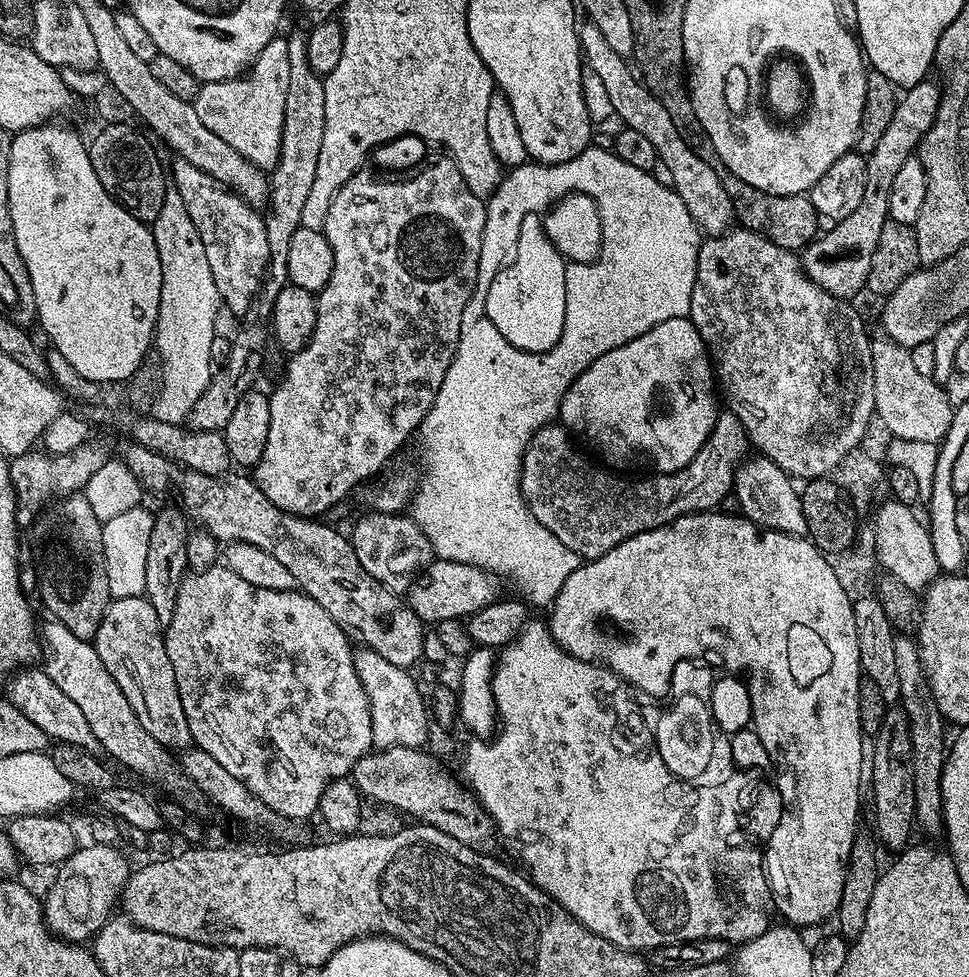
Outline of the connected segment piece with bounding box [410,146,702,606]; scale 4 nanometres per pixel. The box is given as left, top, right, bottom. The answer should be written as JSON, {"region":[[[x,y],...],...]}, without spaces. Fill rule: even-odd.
{"region":[[[589,146],[582,154],[578,154],[578,158],[570,158],[570,162],[562,162],[561,164],[537,164],[535,162],[525,162],[518,165],[517,168],[511,169],[501,179],[500,184],[492,192],[491,196],[487,197],[486,207],[484,213],[486,214],[486,226],[484,227],[484,233],[482,234],[482,254],[480,255],[480,261],[478,262],[478,278],[476,279],[476,288],[472,292],[472,297],[466,302],[466,310],[462,310],[462,322],[460,323],[460,341],[456,347],[456,356],[450,362],[450,370],[446,370],[446,378],[442,378],[442,386],[438,390],[438,398],[434,398],[434,406],[426,414],[426,418],[420,423],[418,429],[418,440],[420,436],[420,464],[424,467],[424,477],[419,477],[416,485],[416,490],[412,498],[410,505],[410,515],[412,520],[420,527],[422,534],[426,534],[426,538],[430,542],[433,553],[439,559],[449,560],[450,562],[458,562],[459,564],[473,564],[479,568],[484,568],[487,572],[495,574],[497,577],[503,578],[506,576],[508,579],[513,580],[516,583],[516,588],[521,597],[529,605],[535,606],[535,604],[544,604],[544,606],[550,606],[556,600],[556,595],[562,590],[562,586],[566,582],[566,578],[570,578],[570,574],[574,574],[574,570],[580,567],[582,563],[582,557],[578,555],[574,550],[570,550],[570,546],[562,546],[562,542],[558,542],[558,538],[554,538],[554,534],[550,534],[550,530],[546,530],[546,526],[542,526],[542,522],[538,522],[538,518],[534,518],[534,514],[528,508],[528,503],[524,500],[524,495],[520,489],[520,467],[524,461],[524,451],[527,450],[528,444],[534,438],[536,429],[545,428],[547,424],[553,423],[560,415],[560,403],[562,398],[566,394],[566,390],[570,387],[573,382],[578,378],[578,374],[582,374],[590,366],[590,362],[594,362],[598,358],[602,358],[602,354],[606,354],[610,350],[618,350],[618,346],[626,346],[626,342],[630,342],[634,338],[638,338],[642,334],[646,334],[646,330],[650,330],[654,326],[658,326],[658,322],[666,322],[666,318],[682,318],[688,315],[690,310],[690,294],[694,290],[694,278],[696,277],[696,267],[698,266],[698,250],[702,243],[702,233],[697,228],[694,218],[690,218],[690,210],[686,210],[686,205],[682,203],[680,195],[674,191],[663,179],[662,181],[656,177],[656,174],[647,172],[646,170],[637,170],[635,166],[630,166],[627,162],[622,162],[622,158],[618,158],[616,153],[609,150],[607,147],[596,148],[597,146]],[[566,188],[584,188],[588,190],[600,204],[600,220],[604,222],[604,254],[600,258],[600,262],[596,266],[574,266],[574,264],[560,264],[558,256],[554,254],[554,250],[550,248],[550,244],[542,238],[540,234],[540,226],[538,226],[538,220],[536,216],[524,216],[528,210],[534,210],[534,208],[542,208],[544,204],[548,204],[552,198],[556,198],[558,194],[562,194]]]}

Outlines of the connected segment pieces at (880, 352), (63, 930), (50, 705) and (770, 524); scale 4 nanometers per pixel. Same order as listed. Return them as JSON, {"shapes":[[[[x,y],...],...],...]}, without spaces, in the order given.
{"shapes":[[[[880,334],[872,340],[872,365],[874,366],[875,415],[884,423],[889,437],[910,442],[934,442],[939,445],[946,430],[950,430],[953,401],[948,401],[945,389],[931,376],[917,371],[909,349]]],[[[93,842],[86,844],[85,848],[84,845],[77,847],[76,853],[55,869],[56,877],[53,878],[48,893],[42,896],[44,925],[53,936],[59,936],[62,940],[71,940],[73,944],[91,941],[100,931],[101,926],[110,919],[113,915],[112,907],[117,907],[120,893],[123,892],[130,875],[128,860],[119,852],[116,844],[102,845]]],[[[28,666],[23,670],[17,671],[9,679],[6,685],[6,698],[42,730],[49,739],[62,744],[73,744],[82,750],[93,754],[101,751],[98,738],[94,738],[94,730],[86,723],[86,718],[82,715],[82,709],[79,708],[69,695],[62,694],[54,682],[39,667]]],[[[759,454],[749,455],[736,467],[732,486],[734,500],[736,496],[737,502],[740,503],[739,511],[755,524],[782,534],[807,537],[806,514],[802,514],[800,493],[793,477],[786,475],[782,466]]]]}

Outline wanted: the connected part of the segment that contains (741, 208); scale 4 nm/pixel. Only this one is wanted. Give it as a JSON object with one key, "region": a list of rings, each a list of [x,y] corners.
{"region":[[[717,167],[716,173],[730,198],[732,215],[738,221],[739,227],[749,228],[750,231],[757,232],[762,238],[774,242],[774,246],[793,250],[803,249],[806,242],[816,239],[818,235],[818,229],[816,229],[818,213],[807,195],[779,196],[778,194],[766,194],[762,190],[739,180],[726,167]]]}

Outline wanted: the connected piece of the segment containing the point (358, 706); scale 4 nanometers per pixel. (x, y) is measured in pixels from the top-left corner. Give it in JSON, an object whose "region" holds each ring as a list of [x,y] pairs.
{"region":[[[213,566],[201,572],[189,571],[178,586],[178,602],[174,602],[174,614],[163,633],[166,654],[170,654],[170,666],[174,666],[174,682],[178,682],[178,698],[182,698],[189,723],[191,743],[210,754],[210,758],[220,765],[226,766],[226,770],[230,770],[230,774],[241,780],[255,796],[262,798],[270,810],[287,817],[290,822],[304,820],[307,816],[315,817],[328,783],[341,774],[351,773],[353,766],[367,752],[373,751],[370,702],[354,666],[353,641],[347,632],[341,630],[338,622],[334,622],[334,618],[330,618],[330,614],[326,614],[326,610],[322,610],[322,606],[318,606],[318,602],[305,592],[266,590],[262,586],[253,586],[251,582],[246,582],[246,578],[238,578],[238,574],[226,566]]]}

